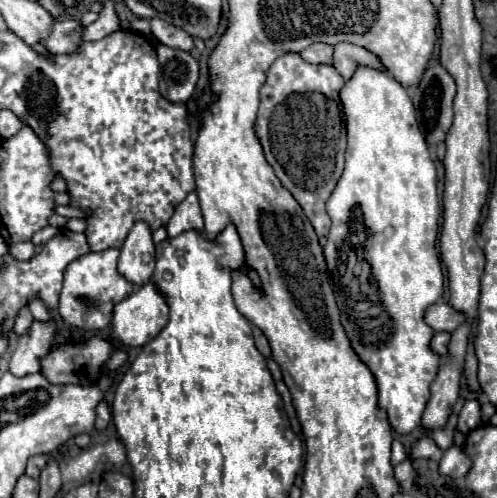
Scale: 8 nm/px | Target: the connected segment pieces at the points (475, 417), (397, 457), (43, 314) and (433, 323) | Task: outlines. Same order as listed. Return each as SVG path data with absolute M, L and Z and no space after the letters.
M468 400L464 402L460 414L458 414L458 430L460 432L470 432L478 426L480 422L480 402L478 400Z
M394 439L391 445L391 463L395 466L406 458L405 447L403 444Z
M32 300L30 312L32 312L32 316L34 316L36 320L40 320L40 322L48 322L48 318L50 318L50 312L44 308L44 304L42 304L40 300Z
M440 302L426 308L424 320L436 332L454 332L460 324L464 324L464 314L456 312L450 304Z

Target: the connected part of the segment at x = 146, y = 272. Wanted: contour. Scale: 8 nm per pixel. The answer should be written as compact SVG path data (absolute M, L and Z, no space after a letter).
M136 222L130 230L118 258L118 272L136 288L152 280L156 262L156 246L152 242L152 230L144 222Z

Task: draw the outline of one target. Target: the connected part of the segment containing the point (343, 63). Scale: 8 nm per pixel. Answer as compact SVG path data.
M340 42L334 44L334 56L332 56L332 66L342 74L344 80L348 80L352 76L352 72L360 66L360 64L368 64L372 68L382 68L380 60L368 52L362 46L350 44L350 42Z

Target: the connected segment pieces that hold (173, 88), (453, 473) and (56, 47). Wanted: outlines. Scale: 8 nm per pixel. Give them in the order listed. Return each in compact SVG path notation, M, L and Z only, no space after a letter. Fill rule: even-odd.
M158 44L160 94L172 102L188 102L198 82L198 62L186 50Z
M452 446L444 452L438 470L440 470L442 476L450 476L450 478L456 480L456 478L464 478L470 466L472 466L472 462L464 454L464 450L458 448L458 446Z
M76 20L54 22L50 34L44 40L40 40L40 44L48 48L48 52L52 54L68 54L68 52L74 52L82 44L80 40L82 30L84 28Z

